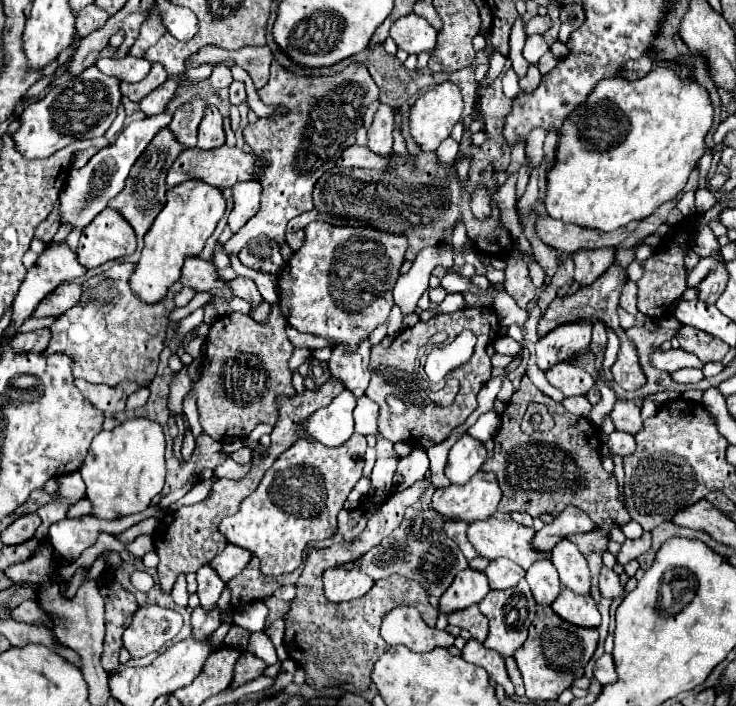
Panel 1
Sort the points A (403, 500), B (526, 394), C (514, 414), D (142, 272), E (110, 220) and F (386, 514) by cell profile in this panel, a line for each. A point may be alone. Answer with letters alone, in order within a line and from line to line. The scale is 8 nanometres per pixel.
A F
B C
D
E

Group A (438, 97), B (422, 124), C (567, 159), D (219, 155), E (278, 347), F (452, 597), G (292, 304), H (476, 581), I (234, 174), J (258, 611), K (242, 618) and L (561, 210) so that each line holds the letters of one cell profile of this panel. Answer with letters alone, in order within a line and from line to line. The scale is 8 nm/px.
A B
C L
D I
E
F H
G
J K

